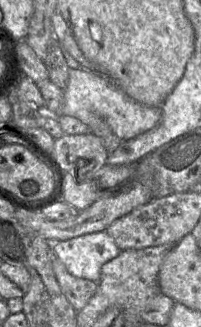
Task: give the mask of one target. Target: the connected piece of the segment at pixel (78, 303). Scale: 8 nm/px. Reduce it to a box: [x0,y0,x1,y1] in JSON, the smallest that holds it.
[52,252,97,311]

